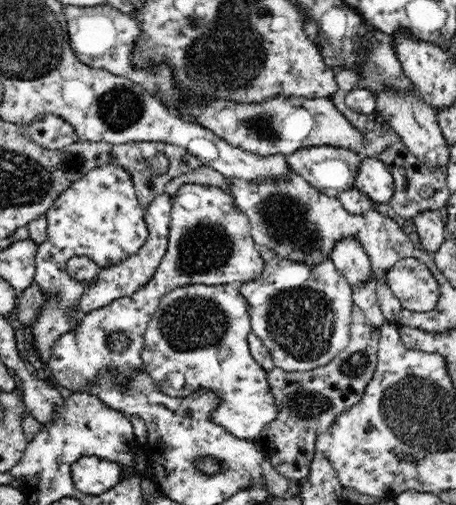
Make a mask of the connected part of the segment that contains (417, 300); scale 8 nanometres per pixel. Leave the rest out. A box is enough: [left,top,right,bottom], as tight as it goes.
[386,258,440,312]

